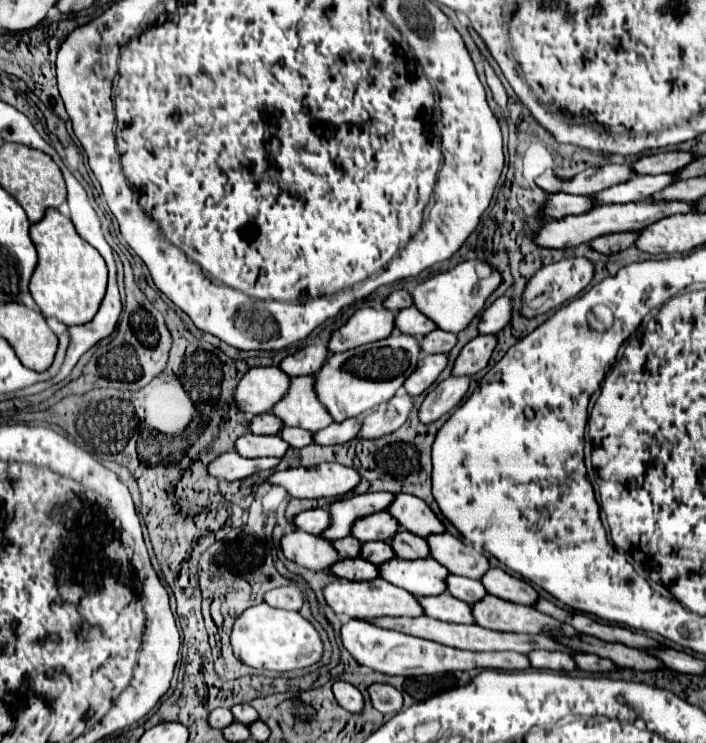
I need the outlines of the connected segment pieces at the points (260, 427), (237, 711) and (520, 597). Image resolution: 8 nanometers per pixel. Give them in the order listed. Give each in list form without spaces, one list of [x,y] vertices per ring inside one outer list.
[[[274,413],[256,415],[256,417],[250,421],[250,431],[256,433],[256,435],[276,435],[282,427],[284,427],[282,419],[276,417]]]
[[[234,705],[232,713],[234,713],[234,719],[238,719],[240,723],[246,723],[246,725],[250,725],[258,719],[258,711],[250,705]]]
[[[492,567],[484,579],[482,579],[486,591],[490,595],[496,595],[504,601],[512,601],[512,603],[520,603],[520,605],[536,605],[538,601],[538,591],[526,583],[520,577],[514,577],[498,567]]]

